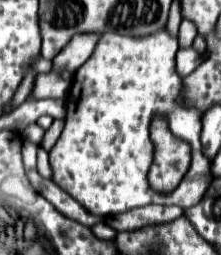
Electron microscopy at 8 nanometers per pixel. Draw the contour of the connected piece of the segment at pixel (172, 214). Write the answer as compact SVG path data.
M148 205L148 207L138 207L114 217L108 217L106 223L114 229L114 231L134 231L146 225L154 225L154 223L170 223L174 219L178 219L184 211L176 205Z

